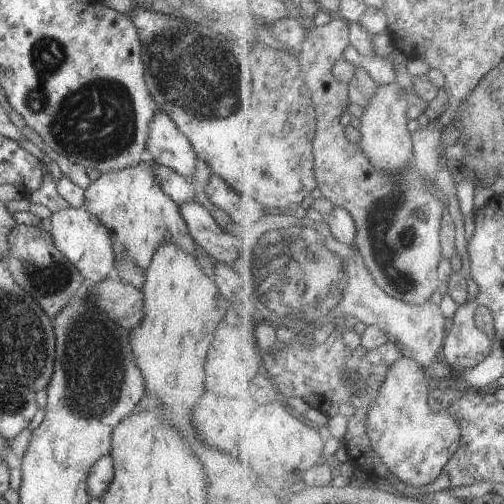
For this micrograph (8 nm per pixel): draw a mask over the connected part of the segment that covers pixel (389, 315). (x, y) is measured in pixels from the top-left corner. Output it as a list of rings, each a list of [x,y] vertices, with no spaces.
[[[307,220],[306,226],[318,228],[328,238],[328,248],[332,248],[338,256],[346,260],[346,272],[350,276],[350,282],[344,292],[344,300],[336,310],[338,316],[354,316],[359,320],[360,327],[379,326],[389,336],[390,341],[399,344],[404,356],[418,361],[427,371],[430,366],[434,366],[434,362],[440,361],[448,336],[446,330],[448,318],[444,316],[440,305],[432,301],[425,305],[413,305],[390,296],[374,278],[361,251],[338,240],[330,223]]]

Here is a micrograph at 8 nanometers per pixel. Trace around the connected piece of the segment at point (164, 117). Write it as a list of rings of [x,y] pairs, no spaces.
[[[158,111],[152,117],[145,145],[159,165],[175,170],[187,179],[193,178],[198,160],[195,150],[164,111]]]

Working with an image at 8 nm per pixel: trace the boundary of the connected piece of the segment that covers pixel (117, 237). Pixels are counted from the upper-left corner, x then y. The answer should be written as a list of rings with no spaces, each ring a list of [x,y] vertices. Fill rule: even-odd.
[[[140,161],[135,167],[126,167],[120,172],[102,173],[85,190],[84,204],[84,208],[98,218],[109,232],[115,261],[127,259],[144,274],[161,244],[173,244],[194,258],[200,254],[178,204],[162,190],[151,164]]]

